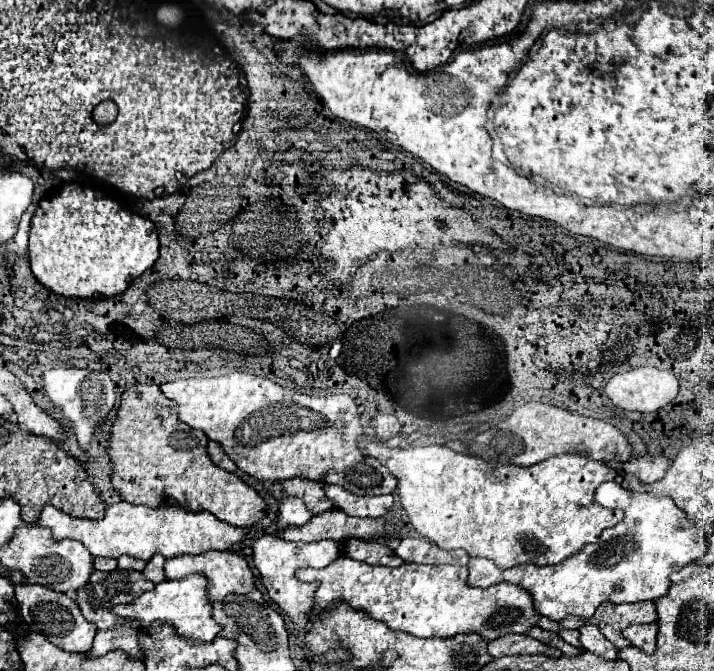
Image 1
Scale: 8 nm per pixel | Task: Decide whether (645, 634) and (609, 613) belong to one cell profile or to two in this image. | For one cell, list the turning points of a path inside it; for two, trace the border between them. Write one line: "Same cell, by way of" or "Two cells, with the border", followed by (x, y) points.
Two cells, with the border (631, 646), (631, 641), (627, 637), (624, 637), (623, 634), (623, 632), (628, 627), (631, 627), (635, 624), (650, 624), (653, 622), (657, 622)

